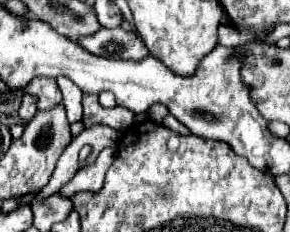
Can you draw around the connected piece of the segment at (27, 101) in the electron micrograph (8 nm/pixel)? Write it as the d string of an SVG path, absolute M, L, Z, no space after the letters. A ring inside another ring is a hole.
M25 95L25 99L21 99L19 117L29 121L29 119L33 119L35 113L37 113L37 99L33 99L33 95Z

